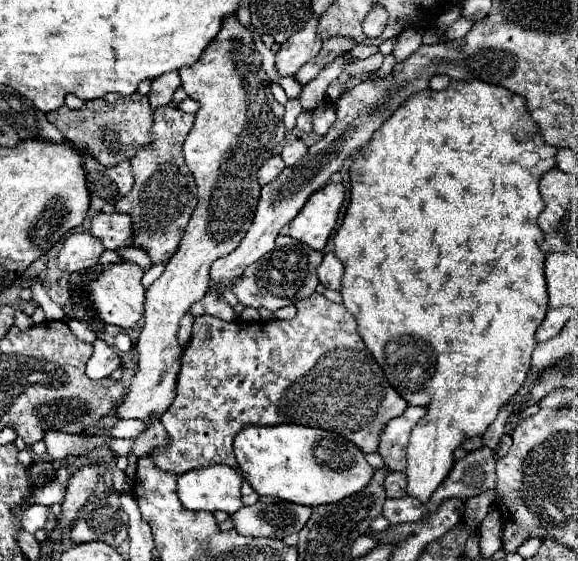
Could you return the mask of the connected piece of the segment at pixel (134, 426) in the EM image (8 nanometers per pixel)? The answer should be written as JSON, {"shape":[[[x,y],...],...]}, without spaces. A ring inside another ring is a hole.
{"shape":[[[120,419],[112,429],[112,437],[124,437],[124,439],[136,439],[146,429],[146,423],[142,419]]]}

